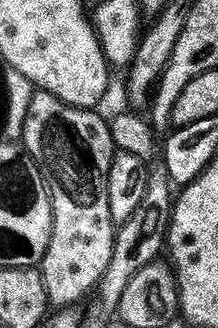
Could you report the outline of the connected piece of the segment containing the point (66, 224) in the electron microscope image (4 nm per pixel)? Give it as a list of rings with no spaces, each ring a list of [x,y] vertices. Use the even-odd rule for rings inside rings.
[[[38,89],[31,95],[19,135],[24,151],[30,154],[31,161],[39,168],[51,203],[51,237],[37,267],[45,282],[48,305],[59,310],[70,309],[86,292],[88,295],[94,289],[105,274],[113,254],[117,225],[109,214],[107,175],[117,149],[111,142],[110,123],[106,119],[102,120],[97,113],[95,110],[69,106],[53,94]]]

